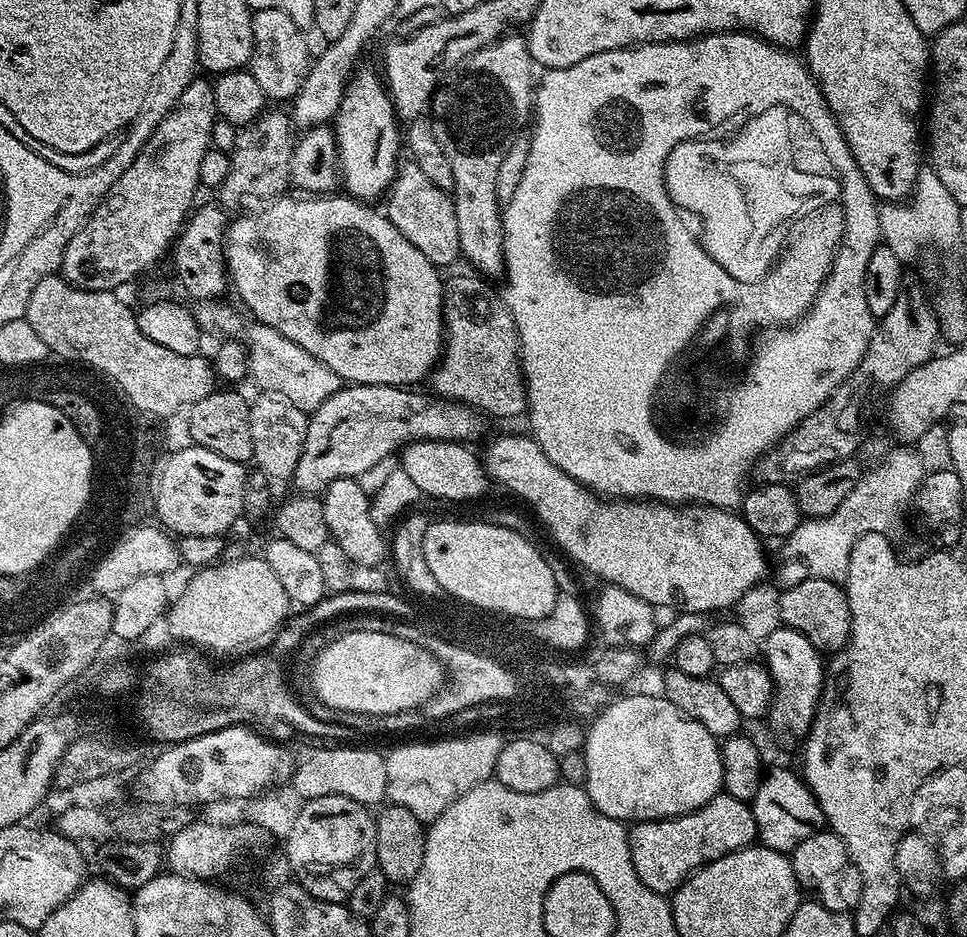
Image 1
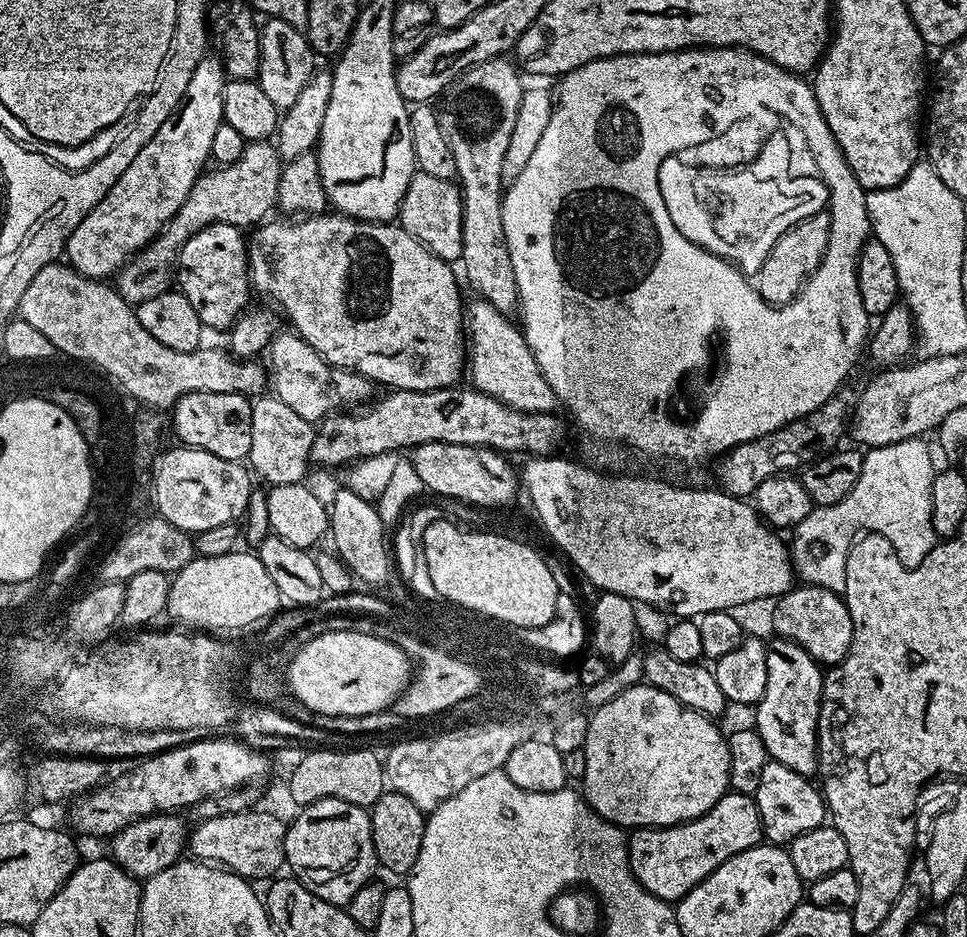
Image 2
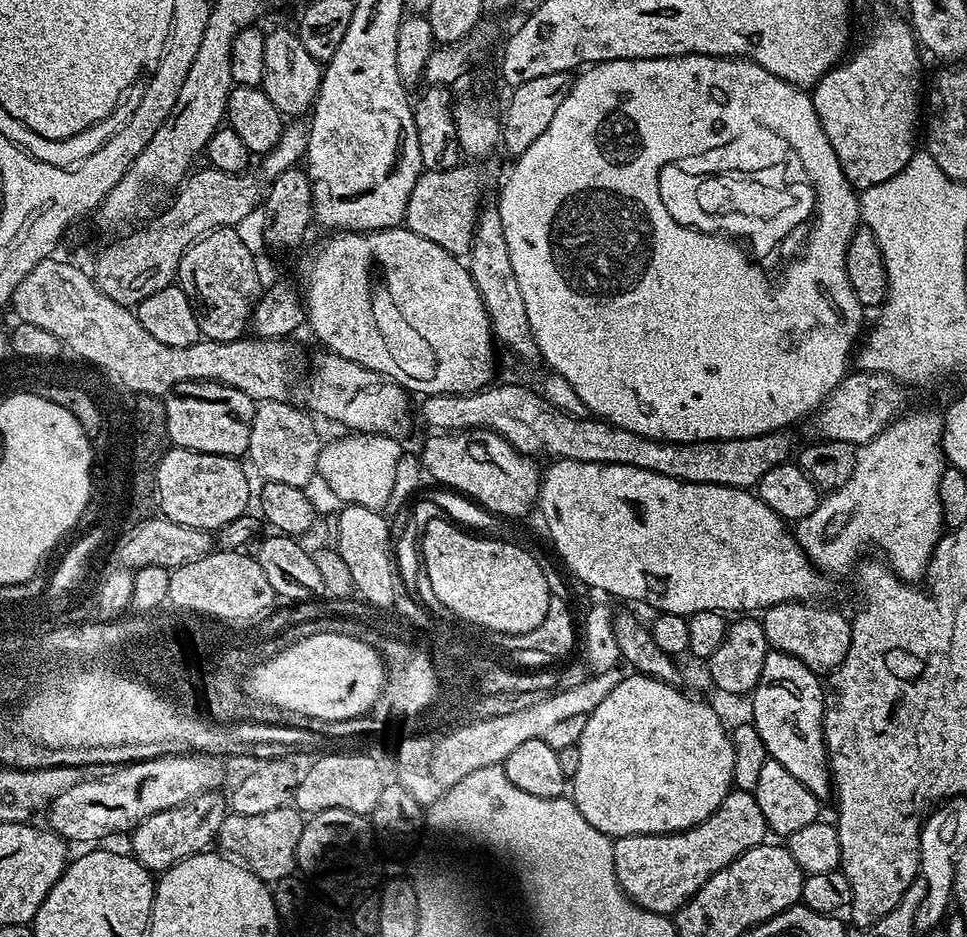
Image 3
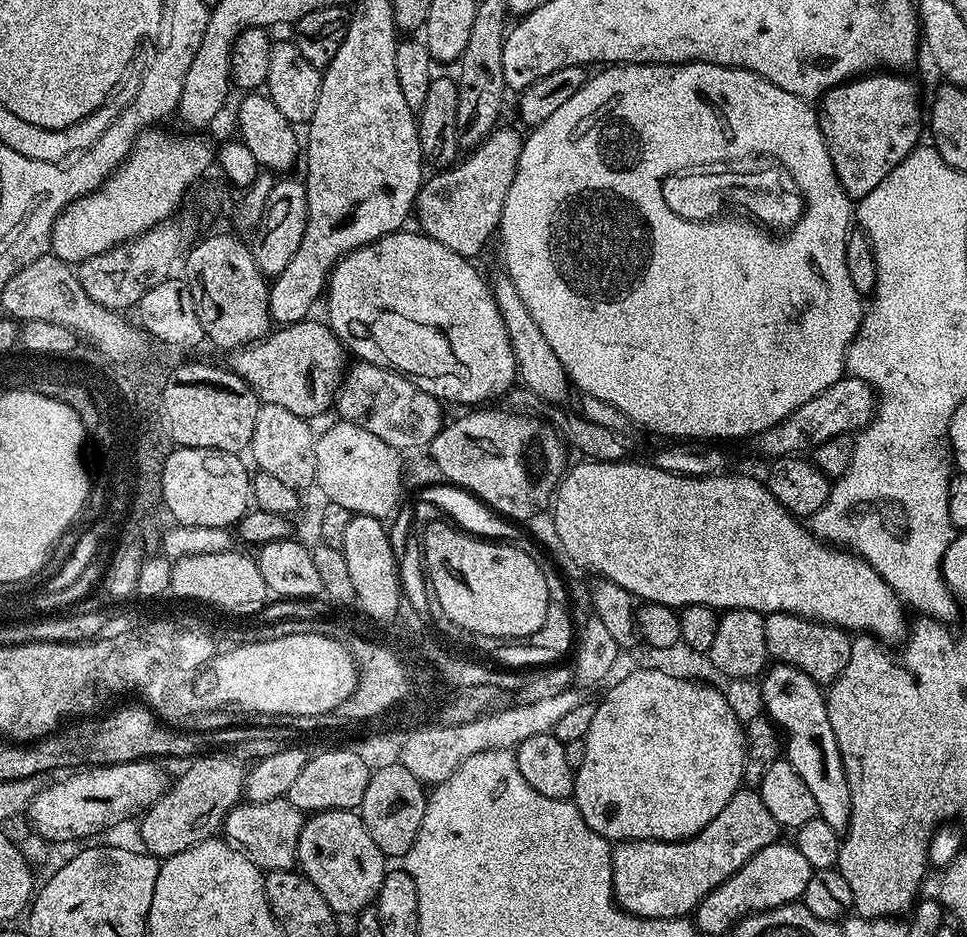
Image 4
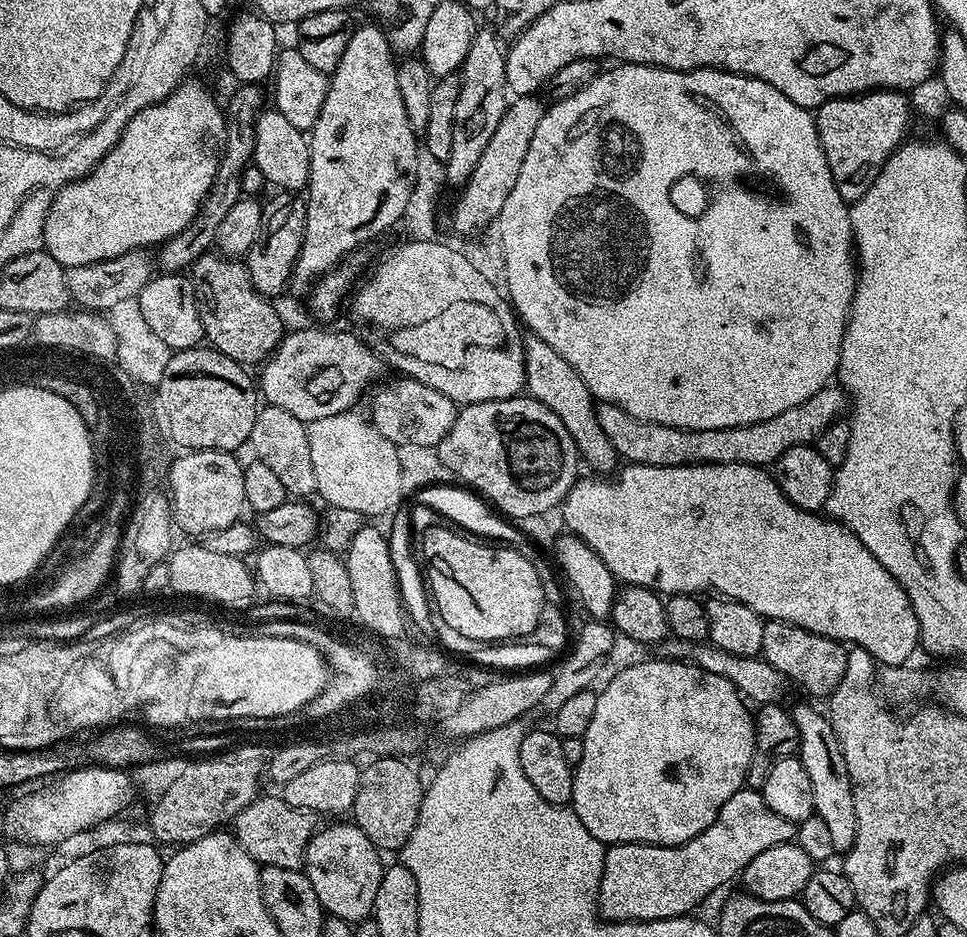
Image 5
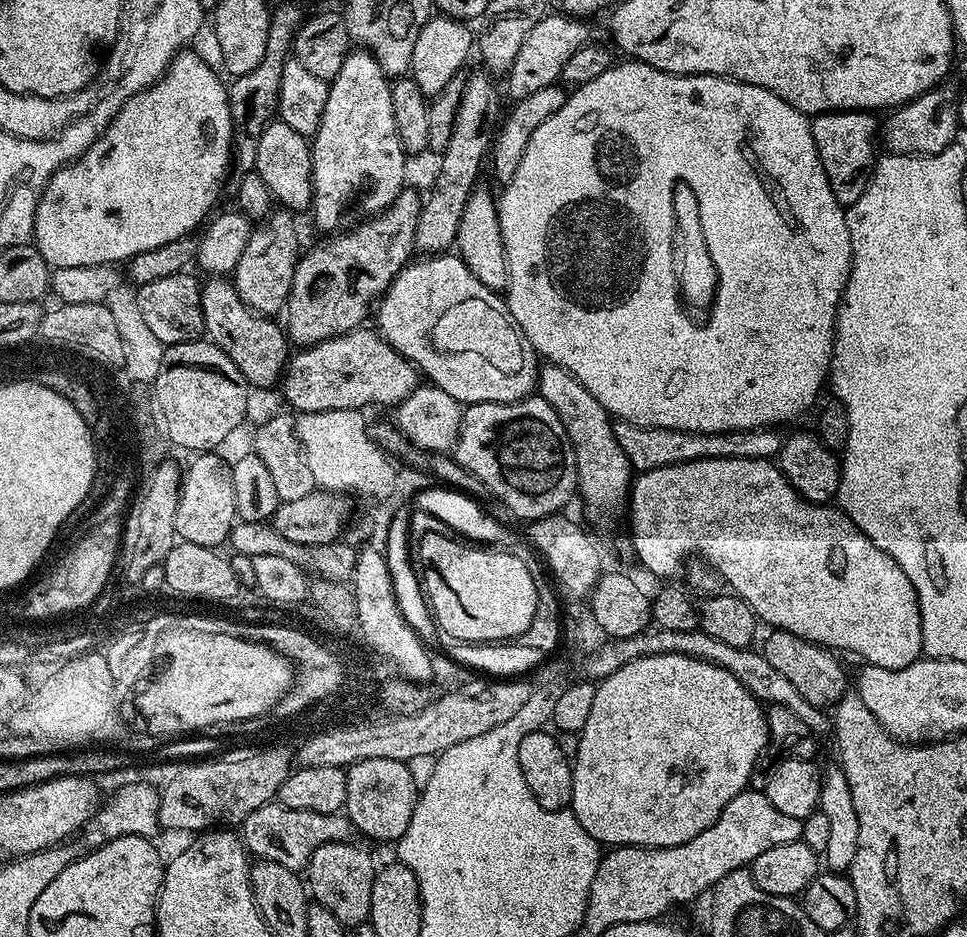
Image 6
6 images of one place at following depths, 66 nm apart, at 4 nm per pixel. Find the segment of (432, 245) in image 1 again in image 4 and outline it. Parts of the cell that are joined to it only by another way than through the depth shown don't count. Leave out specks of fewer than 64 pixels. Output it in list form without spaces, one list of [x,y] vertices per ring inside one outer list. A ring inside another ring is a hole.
[[[497,126],[489,132],[485,140],[471,149],[468,157],[461,159],[446,168],[437,171],[436,176],[429,175],[420,186],[420,193],[416,196],[416,207],[414,209],[415,219],[420,219],[419,231],[424,235],[434,238],[434,242],[442,242],[454,254],[462,254],[469,258],[476,255],[488,244],[488,239],[497,235],[500,226],[500,215],[506,202],[506,194],[510,194],[510,186],[514,182],[514,174],[518,170],[518,158],[524,149],[526,139],[525,133],[519,127],[503,128]]]

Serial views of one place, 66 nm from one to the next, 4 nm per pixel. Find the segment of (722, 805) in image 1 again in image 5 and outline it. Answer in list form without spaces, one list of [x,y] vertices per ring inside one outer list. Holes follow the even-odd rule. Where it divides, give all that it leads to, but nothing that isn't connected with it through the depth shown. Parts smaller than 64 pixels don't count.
[[[743,787],[738,789],[722,806],[718,818],[702,834],[690,838],[690,842],[679,844],[673,848],[663,848],[657,844],[614,844],[604,853],[602,878],[596,906],[599,915],[605,921],[617,920],[673,920],[675,916],[688,916],[707,898],[711,892],[719,890],[723,884],[743,873],[744,867],[758,854],[770,850],[770,846],[790,844],[796,838],[796,825],[791,824],[782,814],[774,814],[770,806],[766,806],[763,791]]]

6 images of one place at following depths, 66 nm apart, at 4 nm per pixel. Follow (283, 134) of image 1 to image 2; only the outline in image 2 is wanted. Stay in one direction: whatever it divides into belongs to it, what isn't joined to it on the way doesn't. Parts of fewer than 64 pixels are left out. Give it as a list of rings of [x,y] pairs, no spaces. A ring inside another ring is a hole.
[[[254,140],[245,143],[244,157],[238,162],[217,167],[217,172],[208,170],[201,174],[190,194],[186,194],[186,202],[182,202],[178,214],[174,214],[166,227],[116,273],[114,287],[123,300],[135,306],[146,302],[146,298],[158,298],[158,294],[169,291],[174,284],[176,260],[182,246],[207,224],[233,224],[241,230],[259,225],[269,215],[267,212],[276,208],[281,167],[275,143]]]

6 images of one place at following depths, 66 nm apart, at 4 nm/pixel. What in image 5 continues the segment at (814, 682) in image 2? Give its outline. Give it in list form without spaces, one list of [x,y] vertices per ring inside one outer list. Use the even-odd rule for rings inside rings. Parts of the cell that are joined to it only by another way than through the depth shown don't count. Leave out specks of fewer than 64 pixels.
[[[800,704],[791,709],[792,721],[800,731],[800,747],[798,755],[802,766],[806,766],[806,774],[810,778],[810,790],[814,794],[814,814],[826,822],[834,841],[837,854],[846,854],[854,846],[854,838],[858,834],[858,814],[854,814],[854,786],[850,786],[850,774],[846,770],[846,758],[842,758],[842,746],[838,746],[838,738],[832,729],[827,715],[808,704]]]

